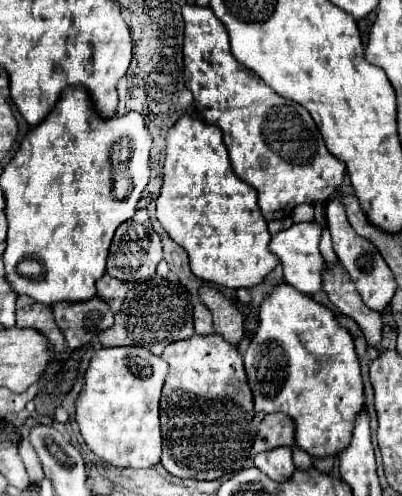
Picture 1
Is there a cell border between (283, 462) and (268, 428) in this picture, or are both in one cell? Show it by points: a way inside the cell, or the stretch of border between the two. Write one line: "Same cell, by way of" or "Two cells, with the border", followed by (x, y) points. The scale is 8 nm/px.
Two cells, with the border (253, 456), (261, 452), (273, 450), (273, 448), (280, 448), (283, 446), (291, 447)

